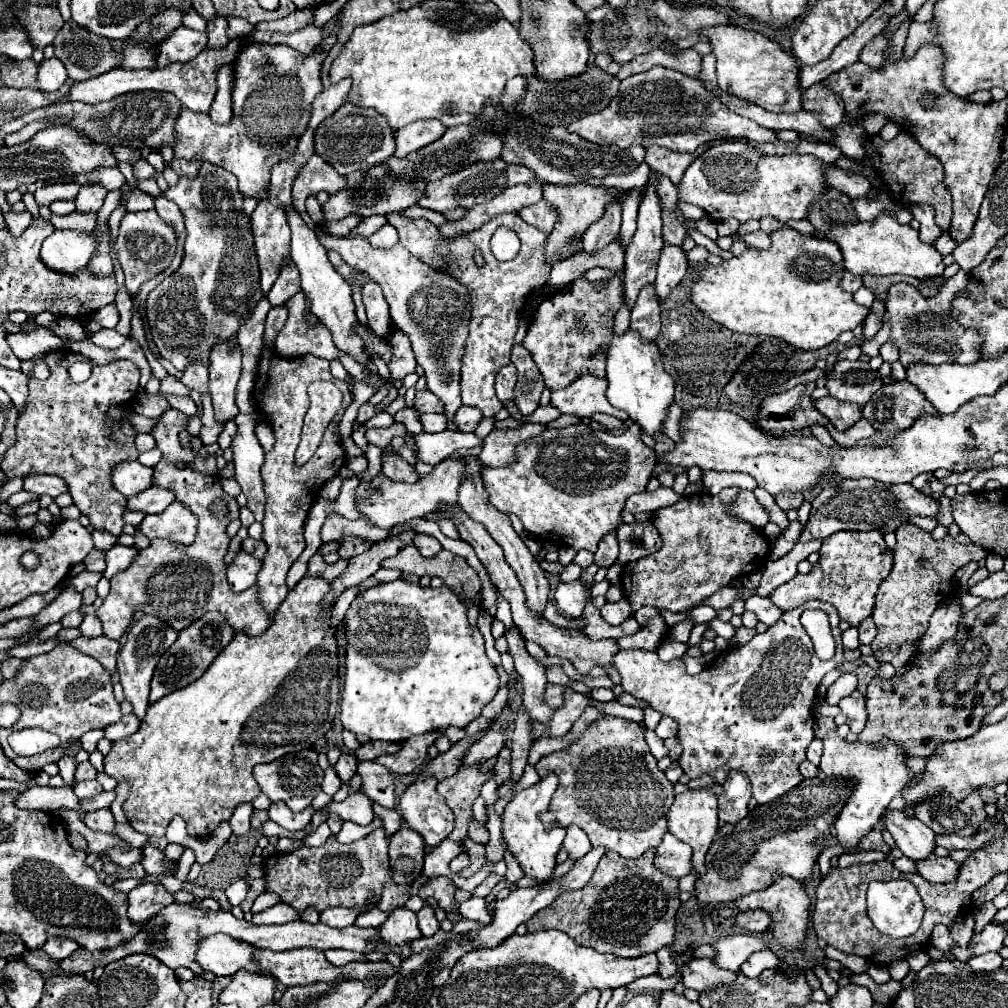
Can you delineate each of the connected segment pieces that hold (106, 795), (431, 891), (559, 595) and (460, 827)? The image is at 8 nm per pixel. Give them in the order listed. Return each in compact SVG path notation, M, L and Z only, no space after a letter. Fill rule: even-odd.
M102 791L100 795L96 795L92 799L80 799L80 809L82 811L98 811L98 809L110 807L114 797L116 797L114 791Z
M434 877L434 879L430 879L428 885L424 885L424 887L420 889L418 895L420 895L422 899L428 899L428 897L436 899L438 905L440 905L446 913L450 913L450 911L456 911L456 909L458 909L456 899L454 899L454 893L456 893L456 885L454 885L448 877Z
M570 581L570 583L558 583L554 601L562 613L568 617L580 617L584 611L584 605L588 601L590 591L580 583L580 581Z
M462 767L456 775L438 783L436 791L444 797L455 816L455 827L448 839L462 841L468 835L468 823L472 819L472 803L480 795L480 787L492 777L490 773L482 773L480 767Z

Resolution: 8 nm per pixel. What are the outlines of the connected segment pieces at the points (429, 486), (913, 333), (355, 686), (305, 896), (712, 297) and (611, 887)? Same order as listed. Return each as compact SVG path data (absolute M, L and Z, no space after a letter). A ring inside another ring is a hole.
M446 459L436 465L434 473L420 477L414 485L408 483L396 483L388 479L384 473L378 473L372 477L370 483L360 481L356 487L356 509L360 517L364 517L368 523L380 527L380 529L392 529L396 525L402 525L410 519L424 517L426 513L438 509L438 503L456 503L458 501L458 485L464 477L466 465L460 459Z
M958 271L952 279L948 279L940 293L932 299L924 299L916 287L908 283L894 283L888 289L886 297L886 313L884 323L890 325L890 341L896 343L900 351L900 363L904 367L916 365L916 363L928 363L928 365L942 365L942 363L960 363L960 365L972 365L976 363L982 347L982 335L976 331L966 331L952 315L950 315L950 303L956 299L962 291L966 291L970 277L964 271Z
M404 579L370 587L358 595L346 611L344 631L348 643L344 689L340 699L340 721L344 729L356 735L364 733L370 739L400 743L412 735L422 735L444 727L466 729L468 723L480 715L482 707L494 699L499 689L497 668L485 653L482 634L477 627L468 623L466 611L462 611L462 601L458 601L458 597L452 595L448 587L422 587ZM422 601L428 601L428 607L420 605ZM382 665L388 667L390 673L386 673Z
M374 829L368 837L350 845L340 845L336 837L328 837L322 847L302 847L290 853L274 853L266 861L266 867L266 891L278 893L282 901L296 911L304 911L306 907L316 907L318 911L324 911L328 907L360 907L366 905L366 899L372 893L380 895L386 881L392 881L388 867L388 839L384 829Z
M788 227L770 233L770 239L772 245L766 251L748 247L740 257L722 261L716 267L704 265L690 285L692 303L712 321L728 327L730 331L776 337L802 351L822 349L832 343L842 331L854 329L864 321L868 309L856 305L852 293L840 291L838 287L844 267L840 263L840 249L834 243L828 243L824 239L812 239L812 235L804 237L802 233Z
M648 849L638 859L624 859L616 851L606 851L592 879L580 891L568 891L552 907L538 911L526 923L528 933L558 929L584 947L620 957L640 957L670 945L674 939L672 919L680 907L680 889L676 879L654 867L654 855L656 849Z

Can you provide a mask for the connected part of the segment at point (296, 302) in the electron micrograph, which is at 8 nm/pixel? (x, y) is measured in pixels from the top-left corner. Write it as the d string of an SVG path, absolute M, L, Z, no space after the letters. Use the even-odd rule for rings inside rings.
M302 291L296 293L292 299L288 299L286 307L290 311L290 317L288 317L288 323L282 327L280 335L276 337L276 351L278 351L278 355L282 355L282 357L300 357L300 355L309 353L330 362L334 359L339 359L346 371L355 379L365 380L369 383L376 383L380 380L378 374L368 373L352 357L338 350L334 345L331 333L328 332L328 329L323 324L320 323L320 325L308 327L306 319L304 319L305 295Z

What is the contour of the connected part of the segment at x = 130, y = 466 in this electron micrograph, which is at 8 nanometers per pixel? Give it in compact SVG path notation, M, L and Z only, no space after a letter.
M128 461L128 463L120 463L114 471L112 471L112 481L116 485L116 489L126 495L126 497L134 497L136 493L146 491L148 487L152 487L152 469L144 467L138 461Z

